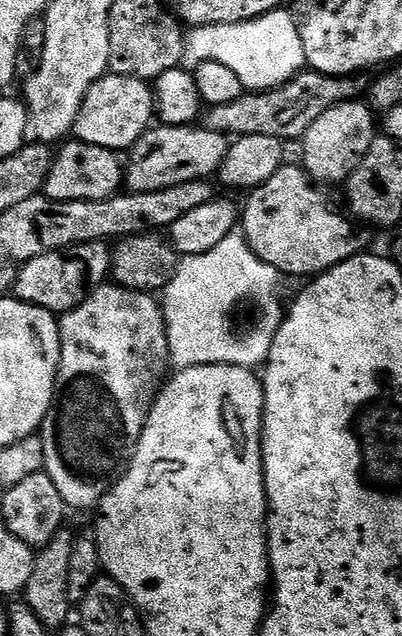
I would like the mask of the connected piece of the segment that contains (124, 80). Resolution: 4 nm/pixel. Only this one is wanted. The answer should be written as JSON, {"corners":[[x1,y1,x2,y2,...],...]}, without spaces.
{"corners":[[106,74,90,86,78,110,71,135,90,146,102,146,120,154,131,149,142,133,148,131,154,120,154,111,154,88,149,81]]}

